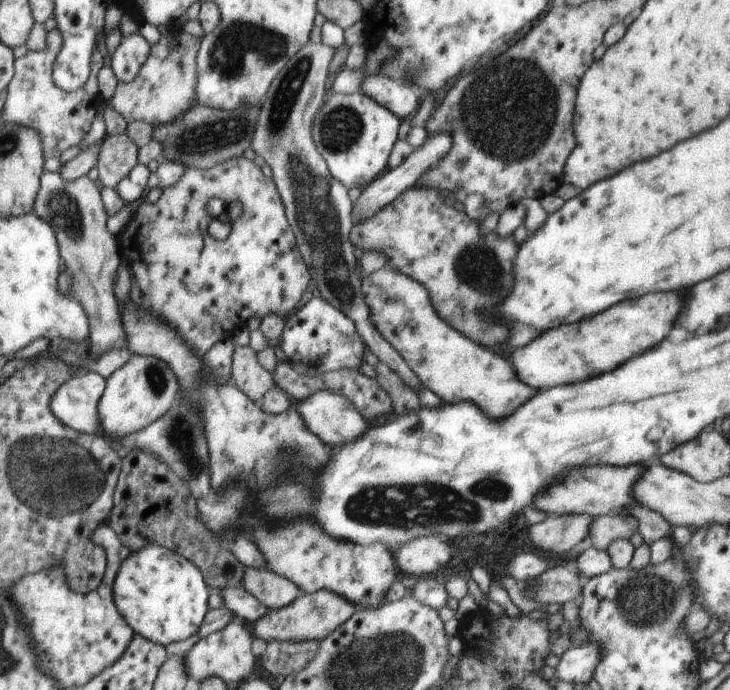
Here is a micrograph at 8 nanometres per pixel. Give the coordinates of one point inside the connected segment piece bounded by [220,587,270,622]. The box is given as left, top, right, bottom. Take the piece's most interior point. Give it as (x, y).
(244, 606)

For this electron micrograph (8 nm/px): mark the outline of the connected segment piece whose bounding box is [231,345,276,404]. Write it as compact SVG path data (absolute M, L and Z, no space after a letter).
M248 345L235 348L231 378L240 390L258 404L268 390L276 386L273 374L259 364L257 352Z

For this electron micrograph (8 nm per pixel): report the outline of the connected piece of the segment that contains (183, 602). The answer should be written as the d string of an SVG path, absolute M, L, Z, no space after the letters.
M155 543L134 550L120 568L115 606L124 612L128 625L146 640L168 646L197 634L208 614L208 586L204 573L186 557Z

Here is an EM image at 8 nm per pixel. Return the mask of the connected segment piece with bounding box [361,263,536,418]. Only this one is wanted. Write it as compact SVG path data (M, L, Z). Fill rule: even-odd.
M386 264L381 270L372 275L366 275L361 280L361 290L365 297L366 305L370 310L371 322L382 334L382 337L398 352L399 356L408 364L408 367L418 376L420 383L430 390L434 390L442 400L446 402L458 402L458 400L474 400L482 410L486 410L492 418L502 418L514 412L520 404L528 400L528 396L534 396L534 388L522 384L516 376L512 366L498 356L496 352L472 342L470 338L464 338L458 330L450 328L444 320L438 318L434 312L428 292L424 286L414 282L402 272L396 272L390 264Z

